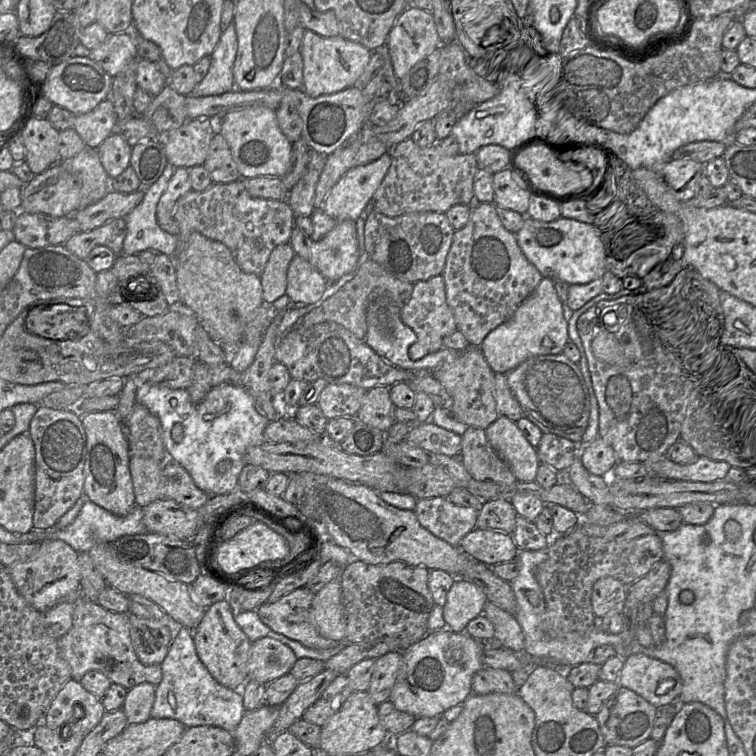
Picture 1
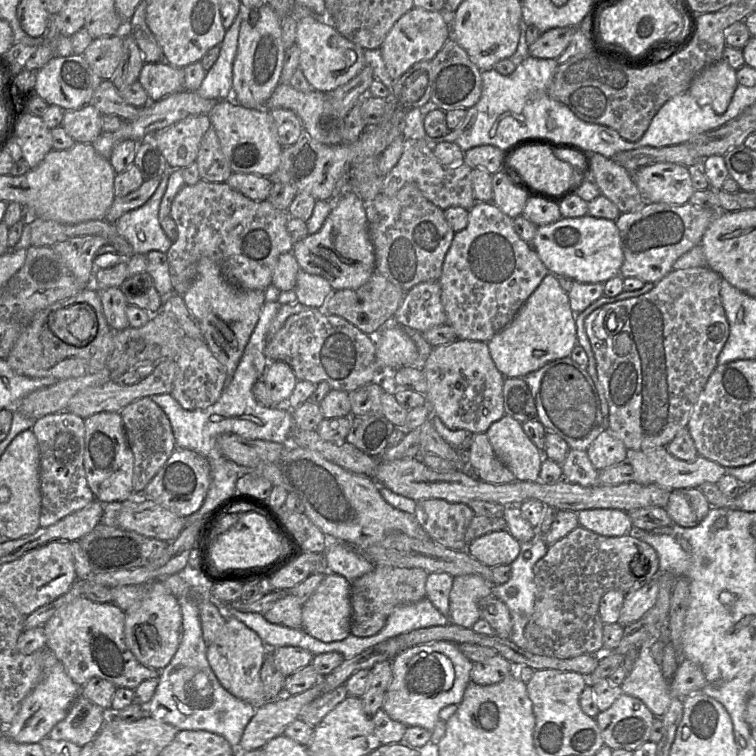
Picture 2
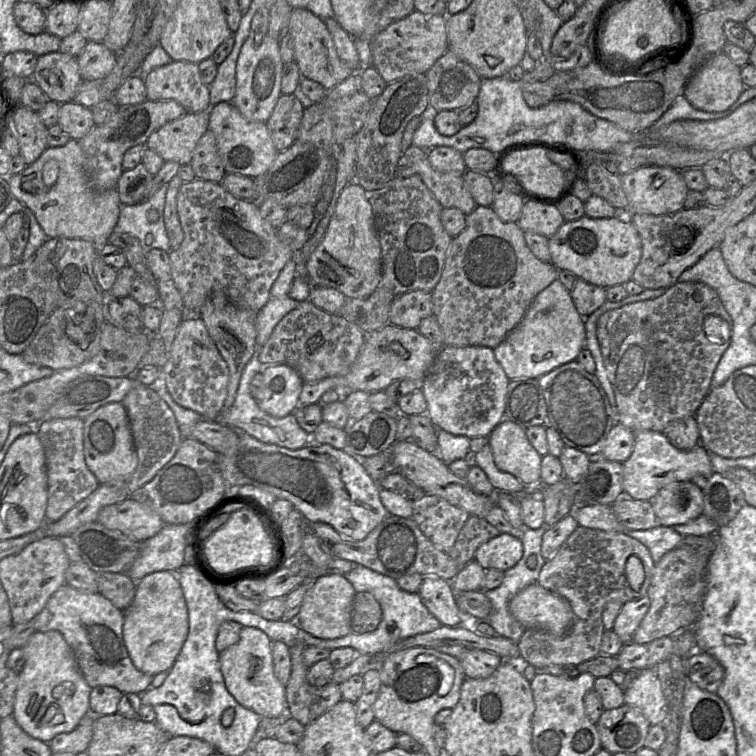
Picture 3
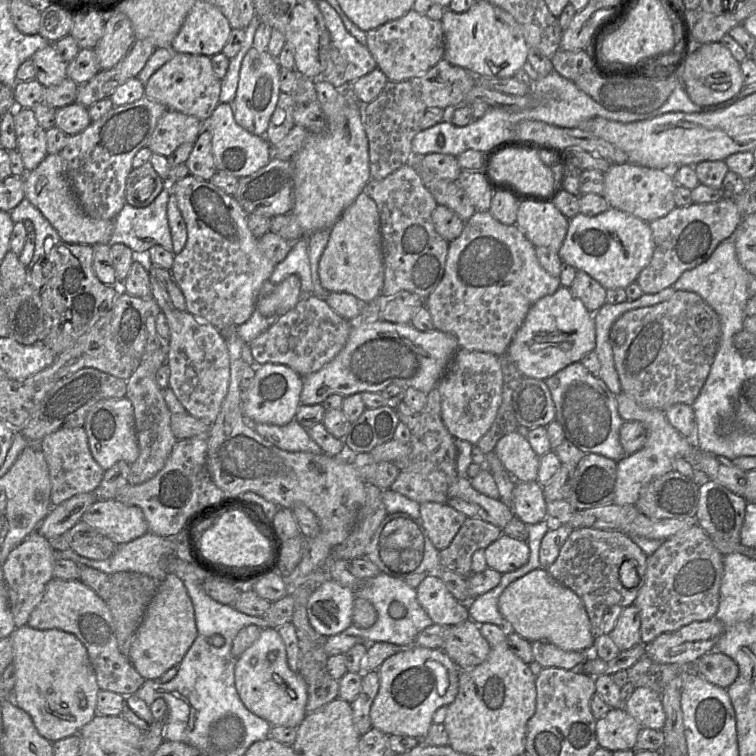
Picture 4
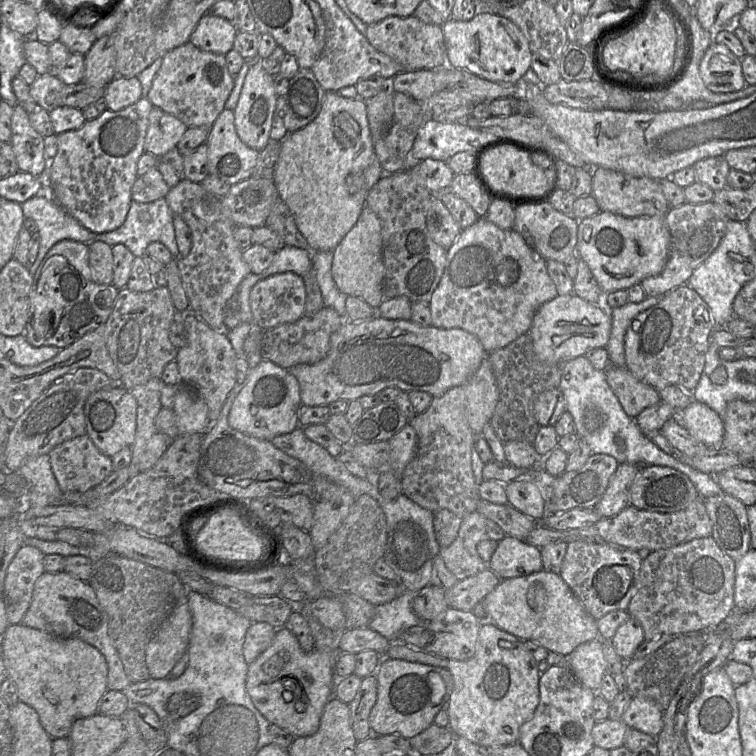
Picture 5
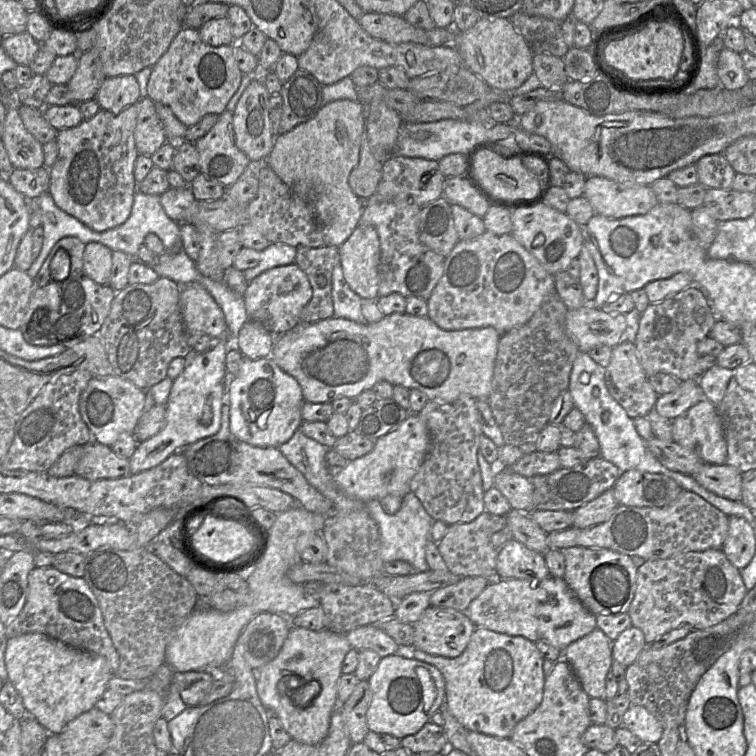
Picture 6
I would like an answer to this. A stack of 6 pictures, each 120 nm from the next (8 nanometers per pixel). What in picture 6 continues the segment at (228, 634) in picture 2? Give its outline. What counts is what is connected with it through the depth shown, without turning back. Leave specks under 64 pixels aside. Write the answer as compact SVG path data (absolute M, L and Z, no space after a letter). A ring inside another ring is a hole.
M292 626L278 655L256 672L258 697L270 714L276 715L290 737L298 742L315 745L328 734L330 718L338 707L337 684L342 675L342 662L352 649L345 634L324 629L311 631ZM317 681L320 692L311 701L300 703L304 683ZM298 689L303 689L298 692ZM311 703L311 705L308 705Z

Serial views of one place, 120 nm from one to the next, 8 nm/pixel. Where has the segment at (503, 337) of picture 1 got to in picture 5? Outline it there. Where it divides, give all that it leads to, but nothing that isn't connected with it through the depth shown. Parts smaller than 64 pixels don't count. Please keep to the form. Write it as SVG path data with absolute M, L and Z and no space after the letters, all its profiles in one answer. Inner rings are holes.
M575 294L558 295L539 307L533 318L530 334L537 357L549 364L564 364L594 348L606 348L611 332L608 309Z

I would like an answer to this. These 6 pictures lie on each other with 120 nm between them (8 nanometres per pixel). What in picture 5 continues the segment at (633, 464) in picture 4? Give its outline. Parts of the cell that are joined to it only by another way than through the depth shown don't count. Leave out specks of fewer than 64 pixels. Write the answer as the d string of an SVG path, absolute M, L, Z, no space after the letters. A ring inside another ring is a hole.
M609 365L605 374L623 410L632 419L661 401L654 387L638 380L626 367ZM628 463L618 465L600 501L594 507L602 518L610 518L629 504L629 490L640 467Z

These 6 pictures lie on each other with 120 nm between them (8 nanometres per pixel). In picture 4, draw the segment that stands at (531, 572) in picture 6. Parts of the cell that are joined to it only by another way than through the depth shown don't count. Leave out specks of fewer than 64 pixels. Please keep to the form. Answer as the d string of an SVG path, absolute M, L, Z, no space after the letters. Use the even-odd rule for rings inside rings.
M505 533L484 549L487 566L501 574L512 572L528 562L530 548L526 541Z

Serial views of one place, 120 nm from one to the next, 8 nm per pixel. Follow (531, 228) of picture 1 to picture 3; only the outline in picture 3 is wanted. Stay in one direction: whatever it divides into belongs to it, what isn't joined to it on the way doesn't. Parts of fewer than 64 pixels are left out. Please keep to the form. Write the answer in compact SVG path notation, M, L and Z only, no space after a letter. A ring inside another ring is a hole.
M617 210L611 218L583 217L565 221L549 238L551 263L558 270L567 270L588 283L609 288L632 279L638 265L642 244L637 229L631 222L630 210Z

